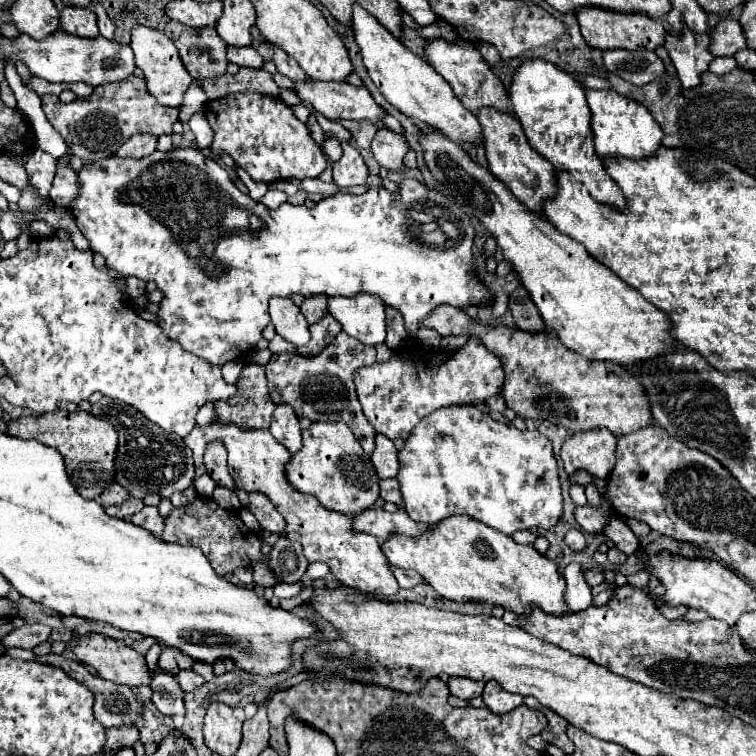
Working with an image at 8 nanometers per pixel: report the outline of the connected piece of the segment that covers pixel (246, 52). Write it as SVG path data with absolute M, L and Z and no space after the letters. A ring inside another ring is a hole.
M227 46L227 60L239 66L249 66L249 68L261 68L263 64L263 58L251 46L243 46L243 48Z

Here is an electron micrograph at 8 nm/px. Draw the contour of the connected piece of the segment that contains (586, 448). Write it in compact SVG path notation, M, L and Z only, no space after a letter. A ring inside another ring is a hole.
M607 428L573 432L563 440L561 460L567 474L587 470L591 476L605 478L613 470L615 436Z

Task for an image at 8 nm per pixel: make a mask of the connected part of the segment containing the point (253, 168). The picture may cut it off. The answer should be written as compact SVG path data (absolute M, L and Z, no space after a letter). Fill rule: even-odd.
M237 92L237 94L229 94L225 98L217 98L211 100L205 108L205 116L209 126L215 132L213 144L211 144L211 152L221 158L223 154L231 156L235 160L235 164L239 168L243 168L255 182L277 182L277 180L287 180L287 178L317 178L327 164L325 154L319 150L319 146L315 144L315 140L311 138L311 132L307 128L305 122L297 120L297 116L289 110L287 104L279 102L273 96L265 96L259 92Z

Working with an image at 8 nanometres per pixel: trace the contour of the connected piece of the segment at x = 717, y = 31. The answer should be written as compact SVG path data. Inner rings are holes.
M731 16L721 18L713 26L711 36L713 36L713 48L709 48L709 50L715 56L733 56L735 52L747 48L747 40L745 40L741 24L739 24L739 20L735 20Z

